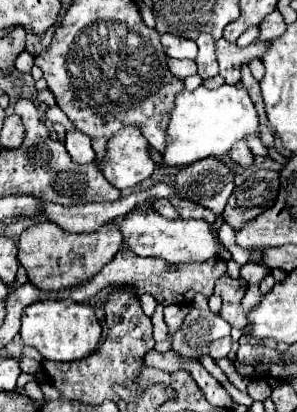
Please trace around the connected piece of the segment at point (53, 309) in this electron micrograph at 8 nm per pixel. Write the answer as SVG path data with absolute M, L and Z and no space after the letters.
M40 301L32 303L22 313L20 337L24 345L30 345L40 351L48 361L80 361L98 347L102 337L102 327L96 319L94 309L88 303L74 301Z

